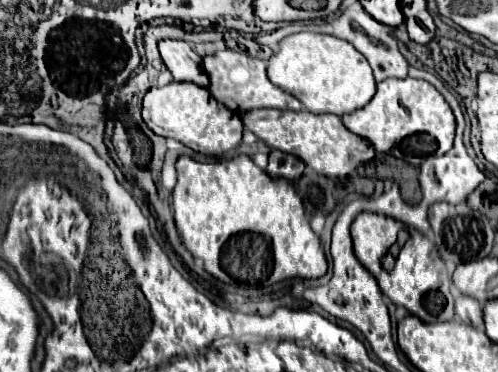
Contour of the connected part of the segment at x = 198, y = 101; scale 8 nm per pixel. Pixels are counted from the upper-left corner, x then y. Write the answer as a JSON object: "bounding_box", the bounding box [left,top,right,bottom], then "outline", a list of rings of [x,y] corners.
{"bounding_box":[142,81,242,155],"outline":[[[174,81],[166,87],[152,87],[144,95],[142,119],[156,135],[176,139],[192,151],[204,155],[222,155],[226,151],[232,151],[242,139],[240,115],[232,115],[232,111],[228,111],[222,103],[216,103],[216,99],[208,95],[208,89],[194,83]]]}

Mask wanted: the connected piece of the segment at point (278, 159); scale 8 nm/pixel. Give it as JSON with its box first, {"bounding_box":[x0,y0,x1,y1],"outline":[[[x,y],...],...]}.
{"bounding_box":[266,151,304,181],"outline":[[[272,151],[270,153],[270,163],[266,173],[272,179],[288,179],[288,181],[296,181],[304,171],[304,163],[288,153],[282,151]]]}

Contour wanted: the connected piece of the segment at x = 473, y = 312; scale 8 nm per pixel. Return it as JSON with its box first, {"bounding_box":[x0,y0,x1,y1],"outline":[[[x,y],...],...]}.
{"bounding_box":[456,297,482,329],"outline":[[[458,297],[456,299],[456,315],[466,325],[472,325],[476,329],[482,329],[482,305],[472,297]]]}

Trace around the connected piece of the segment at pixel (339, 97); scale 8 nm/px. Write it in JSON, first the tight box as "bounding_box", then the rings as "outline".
{"bounding_box":[268,33,376,115],"outline":[[[296,33],[280,41],[280,51],[268,61],[268,79],[300,99],[312,113],[344,115],[364,107],[376,93],[376,81],[364,55],[348,41],[322,33]]]}

